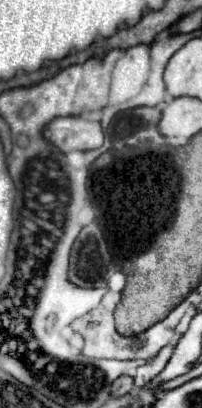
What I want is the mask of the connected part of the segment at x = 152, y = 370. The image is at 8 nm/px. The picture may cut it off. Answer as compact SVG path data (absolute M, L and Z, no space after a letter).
M166 345L164 349L160 349L160 353L156 357L152 357L146 365L138 367L136 371L136 377L134 377L134 383L136 387L144 387L146 383L150 383L168 363L168 359L172 357L172 351L174 351L174 345Z

